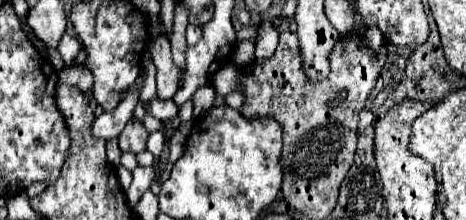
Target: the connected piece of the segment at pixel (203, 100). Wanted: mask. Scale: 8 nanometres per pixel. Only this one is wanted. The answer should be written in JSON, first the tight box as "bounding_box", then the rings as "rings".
{"bounding_box":[190,84,216,118],"rings":[[[206,84],[204,88],[198,88],[198,92],[194,92],[194,96],[190,98],[194,104],[194,118],[200,118],[214,108],[214,96],[216,94],[210,84]]]}

